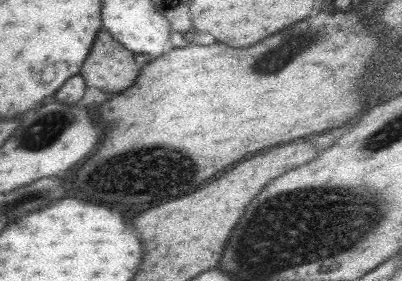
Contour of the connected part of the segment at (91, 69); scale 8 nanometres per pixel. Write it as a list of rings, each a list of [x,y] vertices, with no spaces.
[[[109,32],[96,33],[88,56],[80,68],[85,86],[102,92],[122,92],[136,80],[138,68],[132,52],[116,44]]]

